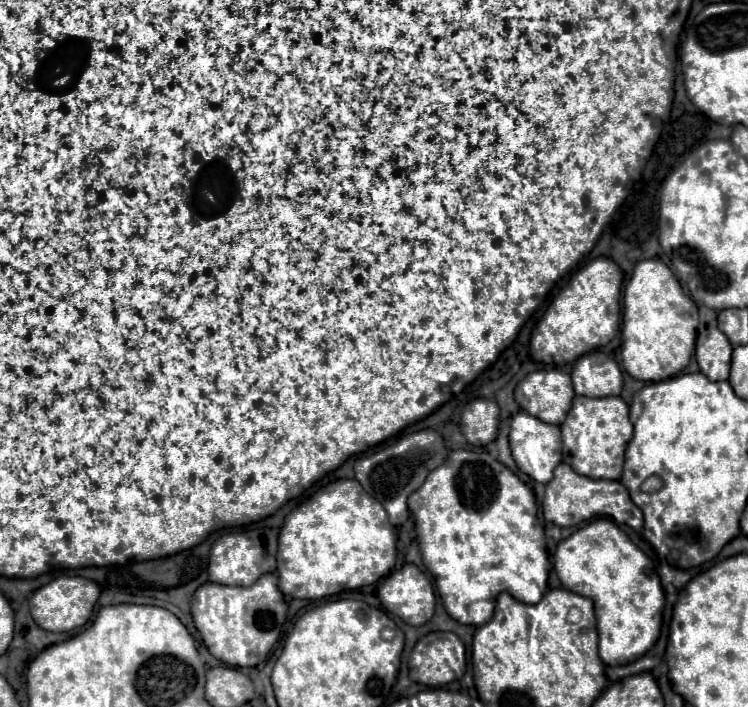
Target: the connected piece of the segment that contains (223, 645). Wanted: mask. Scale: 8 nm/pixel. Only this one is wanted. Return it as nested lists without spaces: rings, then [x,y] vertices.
[[[264,574],[252,586],[206,582],[194,592],[192,618],[210,654],[228,666],[256,666],[266,660],[286,620],[288,604],[278,590],[278,574]]]

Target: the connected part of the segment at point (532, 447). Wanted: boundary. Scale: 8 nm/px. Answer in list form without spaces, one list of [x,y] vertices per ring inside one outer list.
[[[518,412],[512,418],[512,426],[510,426],[510,448],[512,448],[512,456],[514,456],[516,464],[518,464],[518,468],[524,474],[534,478],[536,482],[548,484],[552,480],[552,476],[554,476],[554,468],[562,460],[560,426],[540,422],[538,418],[534,418],[534,416],[526,414],[526,412]]]

